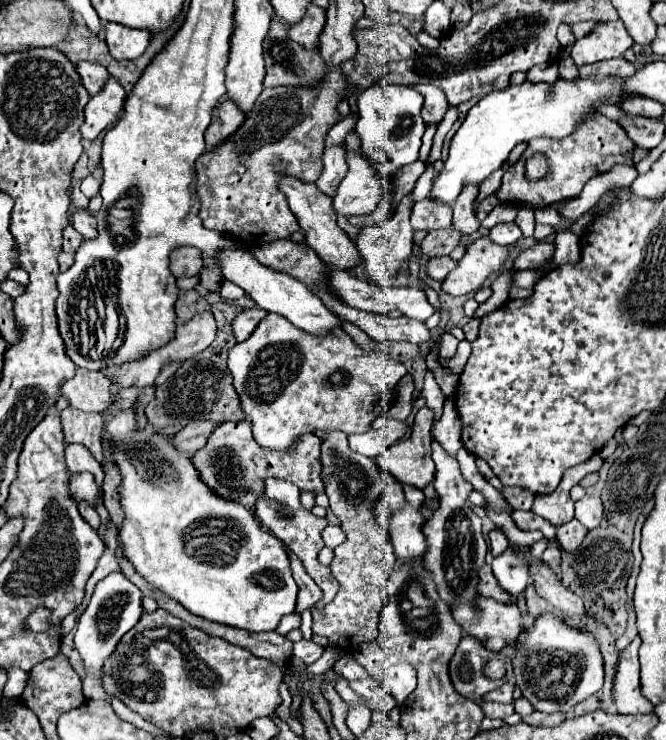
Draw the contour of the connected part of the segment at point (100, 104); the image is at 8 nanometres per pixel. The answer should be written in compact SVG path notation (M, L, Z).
M110 77L106 87L98 95L90 97L84 109L86 121L80 127L82 137L86 141L94 141L104 129L114 125L124 111L124 99L126 99L124 89L114 77Z

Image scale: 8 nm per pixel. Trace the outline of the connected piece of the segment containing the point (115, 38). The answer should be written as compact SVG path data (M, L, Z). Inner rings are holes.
M106 23L104 41L114 59L134 61L146 51L150 43L150 33L144 33L140 29L128 29L120 23Z

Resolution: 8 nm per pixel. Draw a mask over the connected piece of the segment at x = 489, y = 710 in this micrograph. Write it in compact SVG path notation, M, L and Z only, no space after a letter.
M482 703L482 711L490 719L506 719L508 715L514 713L514 705L504 705L504 703Z

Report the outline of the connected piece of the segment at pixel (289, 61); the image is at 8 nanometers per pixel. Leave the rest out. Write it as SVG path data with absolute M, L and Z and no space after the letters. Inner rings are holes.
M272 19L270 23L270 31L264 39L264 61L266 61L266 79L264 79L264 87L278 87L278 85L316 85L320 81L320 77L324 77L326 67L324 67L324 59L320 57L318 49L304 49L302 45L296 45L288 33L286 33L286 25L282 25L280 21Z

